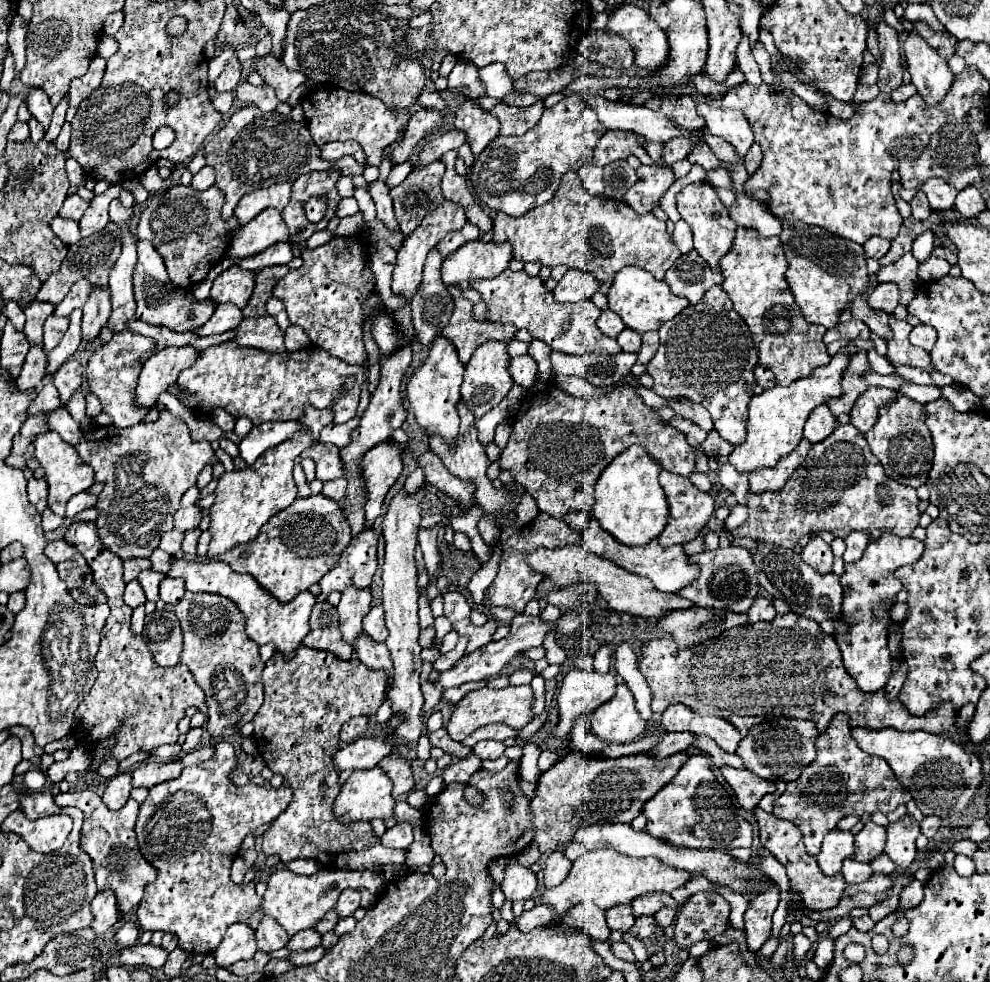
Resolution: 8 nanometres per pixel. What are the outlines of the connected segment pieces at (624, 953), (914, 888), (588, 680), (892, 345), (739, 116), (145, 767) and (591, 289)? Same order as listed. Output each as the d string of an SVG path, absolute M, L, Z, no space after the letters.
M619 941L619 943L613 943L613 955L615 957L619 957L619 959L623 959L623 961L635 961L635 955L633 955L633 951L631 951L631 947L629 947L629 943L625 943L625 941Z
M909 883L899 897L897 909L913 909L923 899L923 887L923 883Z
M573 669L565 675L559 687L559 725L553 729L557 739L567 739L573 727L573 721L583 715L591 715L599 705L609 701L615 695L617 679L609 671L605 675L597 671Z
M891 317L891 329L893 329L893 339L887 341L887 357L891 365L909 365L909 367L919 367L927 373L933 373L935 367L931 365L931 357L925 349L915 347L909 343L907 335L913 329L907 321L897 321Z
M707 101L697 103L697 113L705 119L705 127L713 133L729 141L737 153L745 155L753 145L753 133L749 123L745 121L743 113L737 109L723 109L713 107Z
M177 759L173 761L151 761L151 763L141 763L133 771L133 787L145 787L151 789L163 781L175 779L181 773L181 765Z
M573 269L567 271L563 279L557 283L557 287L553 289L553 297L555 301L561 303L577 303L591 299L597 291L599 291L599 281L595 277L589 277L589 273L577 273Z

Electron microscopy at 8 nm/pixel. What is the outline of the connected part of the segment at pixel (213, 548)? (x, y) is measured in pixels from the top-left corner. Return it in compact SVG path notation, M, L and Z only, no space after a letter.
M309 407L309 409L305 409L305 417L299 421L309 429L309 433L297 433L297 437L293 437L273 449L267 449L247 469L233 469L233 471L225 471L221 475L221 479L217 481L217 489L215 489L215 503L209 507L211 541L209 541L209 549L207 549L207 559L215 559L217 555L223 555L237 545L253 541L259 535L261 527L275 513L289 507L297 499L297 487L295 487L293 475L291 475L293 461L295 461L295 457L301 455L301 451L305 451L307 447L313 445L313 441L319 437L319 429L323 429L325 423L333 421L333 413Z

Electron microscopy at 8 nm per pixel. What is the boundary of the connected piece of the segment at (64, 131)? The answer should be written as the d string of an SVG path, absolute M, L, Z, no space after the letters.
M65 122L64 125L62 126L60 135L58 135L55 141L55 146L57 147L58 151L61 152L69 149L71 133L72 129L70 123Z

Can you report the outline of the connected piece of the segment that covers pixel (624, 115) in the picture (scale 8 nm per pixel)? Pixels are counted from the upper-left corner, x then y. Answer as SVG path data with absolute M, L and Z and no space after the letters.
M587 97L583 103L597 113L597 119L605 129L625 129L637 135L649 137L649 141L669 141L683 133L683 129L675 127L673 119L665 117L659 111L651 111L645 105L633 105L623 101L607 101L601 97Z

